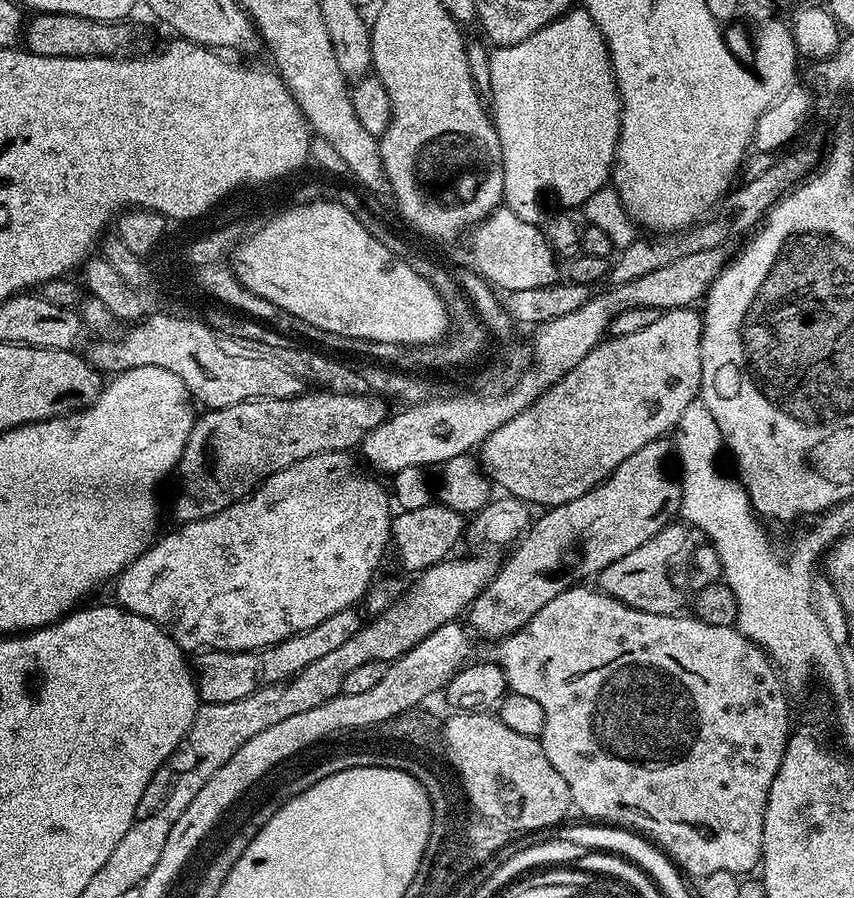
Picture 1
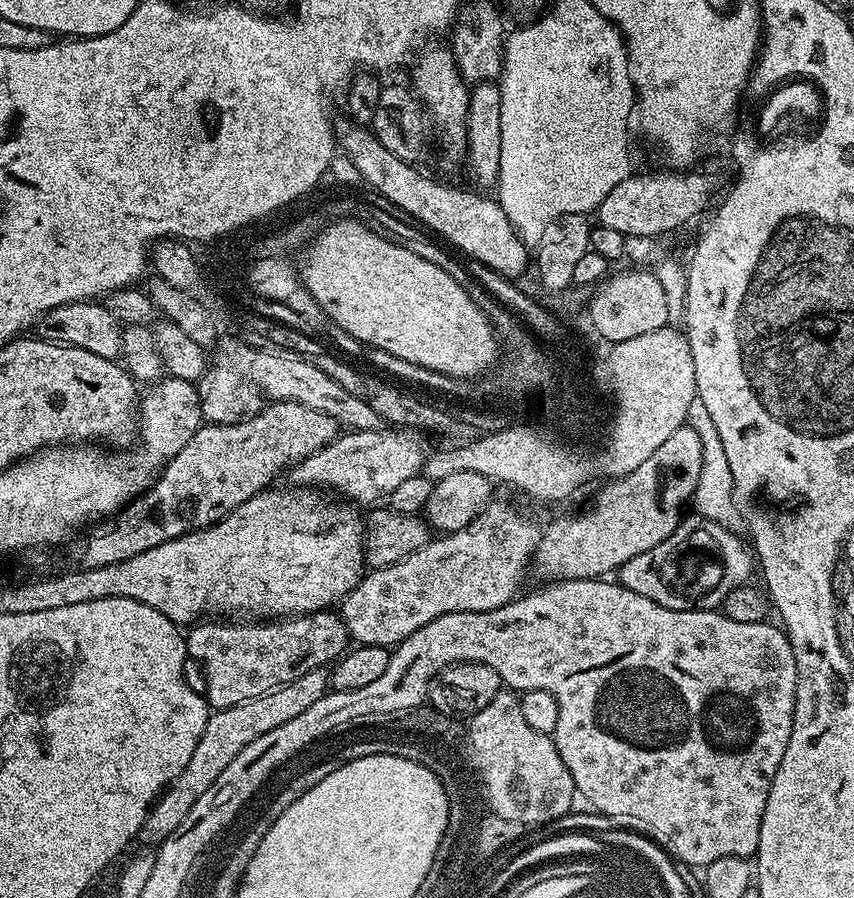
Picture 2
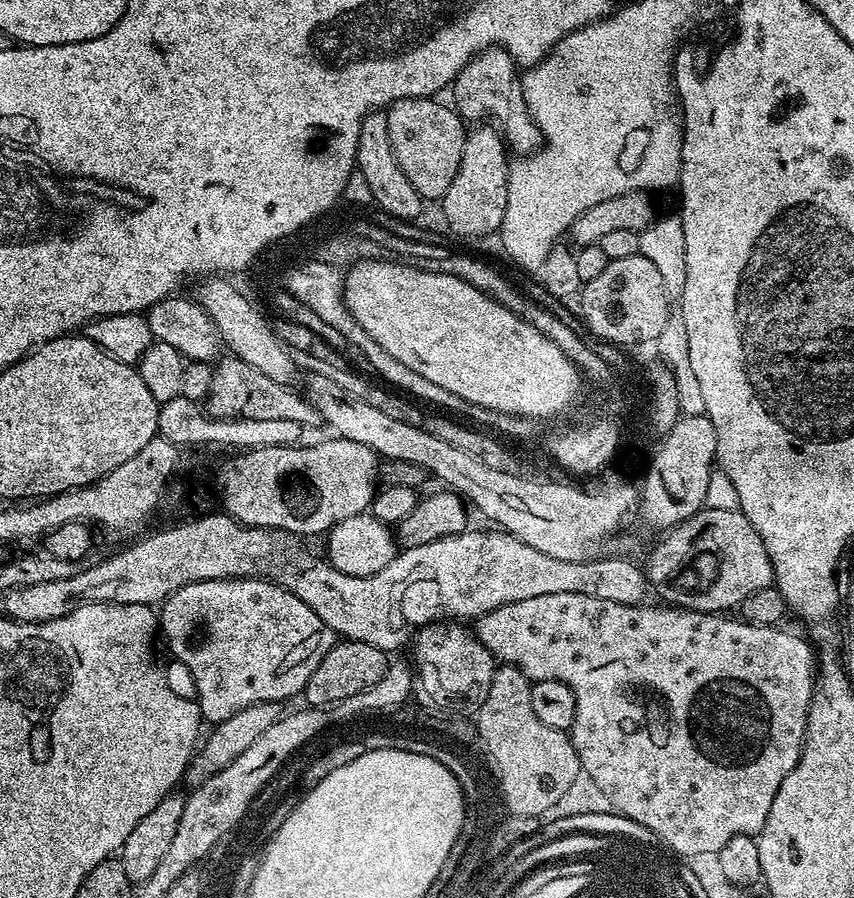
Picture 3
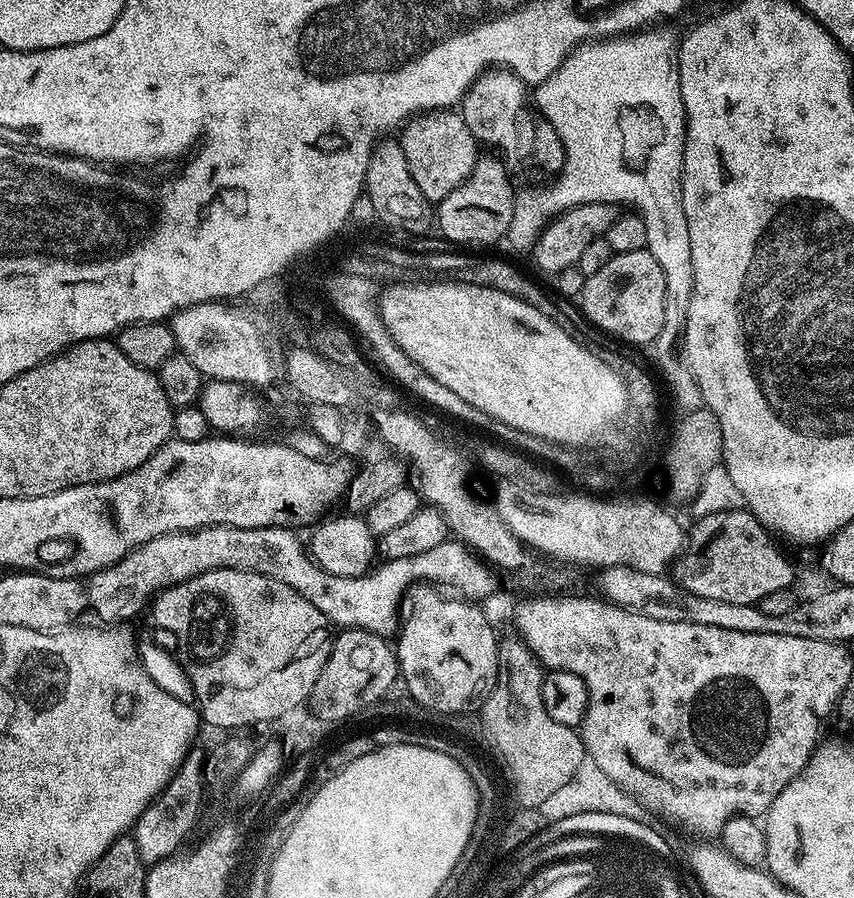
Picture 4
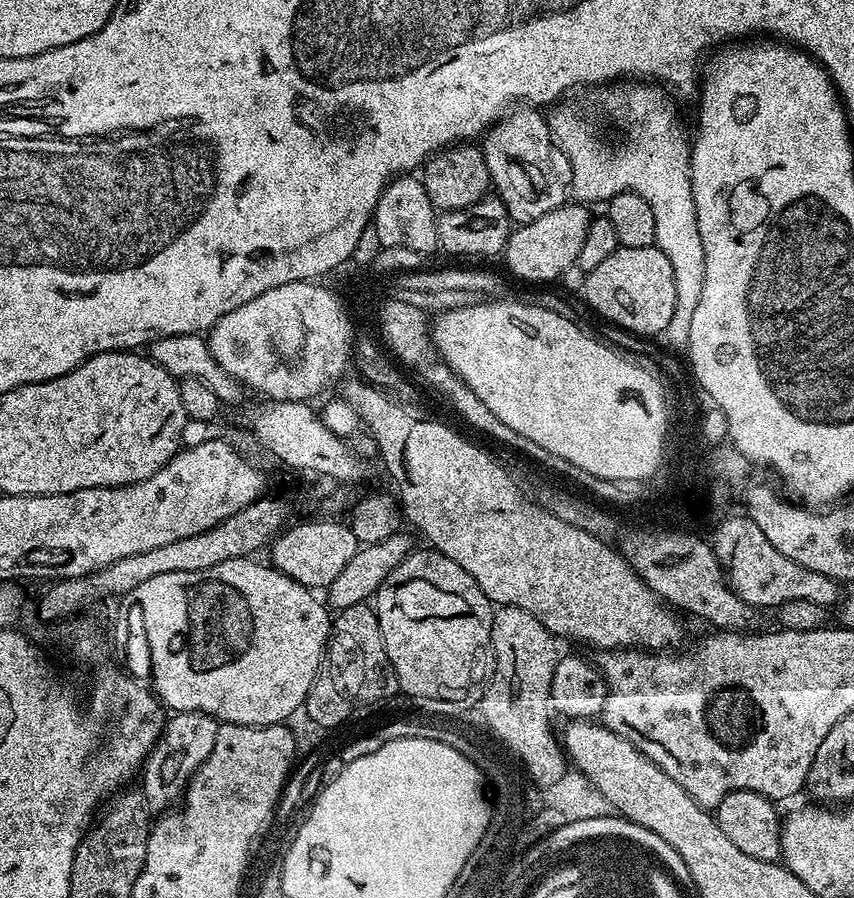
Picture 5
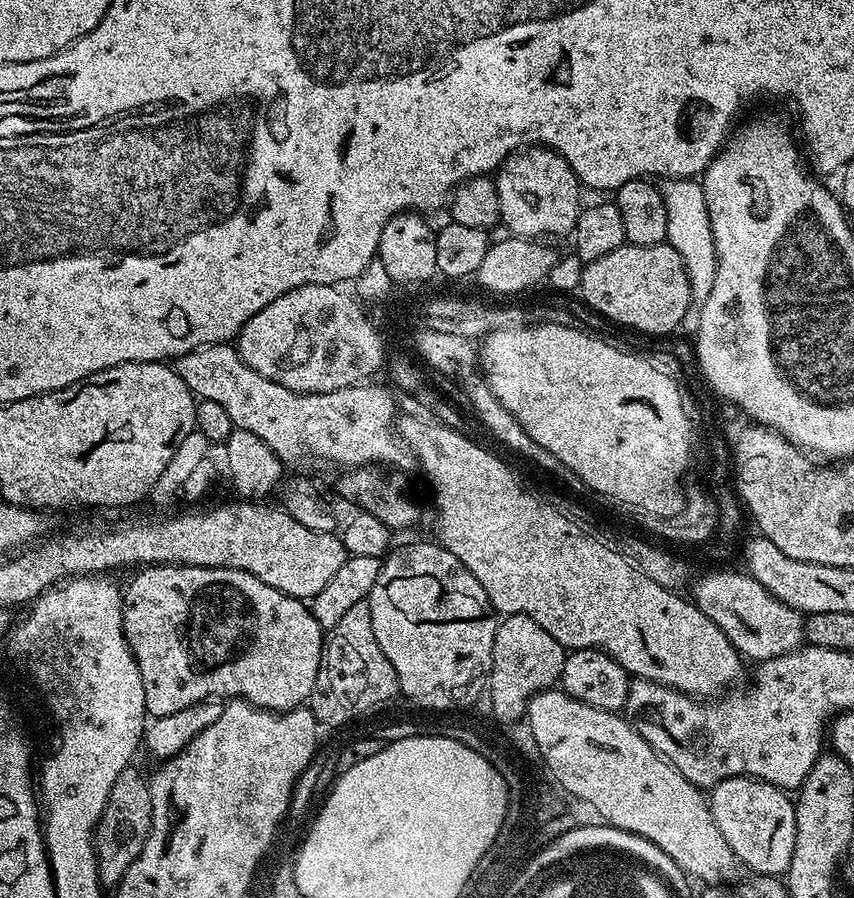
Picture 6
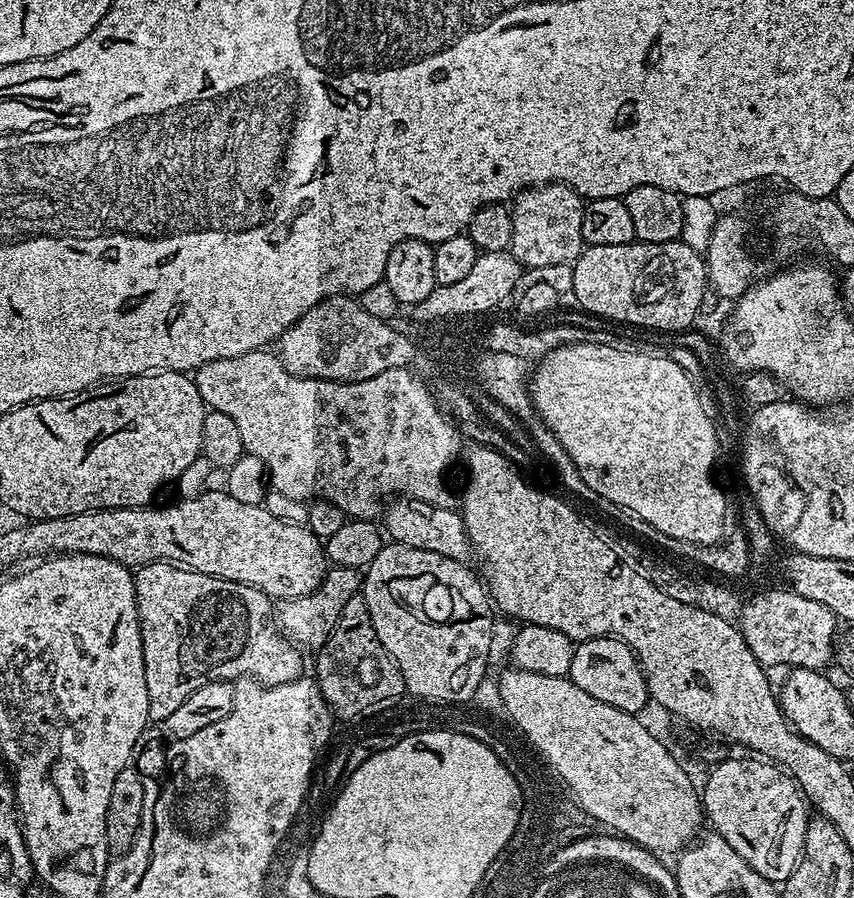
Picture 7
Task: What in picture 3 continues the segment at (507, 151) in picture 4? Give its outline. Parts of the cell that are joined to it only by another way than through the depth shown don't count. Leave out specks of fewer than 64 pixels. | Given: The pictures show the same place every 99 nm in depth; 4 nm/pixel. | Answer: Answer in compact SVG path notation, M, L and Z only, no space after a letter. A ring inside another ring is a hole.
M483 48L472 57L465 68L456 75L450 85L450 93L456 101L454 107L465 122L487 122L504 137L505 145L517 157L535 152L541 145L541 132L524 104L518 65L505 48ZM516 151L516 152L515 152Z

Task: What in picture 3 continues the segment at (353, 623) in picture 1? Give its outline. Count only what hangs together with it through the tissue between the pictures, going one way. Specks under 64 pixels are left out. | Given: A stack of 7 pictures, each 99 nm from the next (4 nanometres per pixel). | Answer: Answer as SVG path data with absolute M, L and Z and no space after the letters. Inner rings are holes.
M233 578L230 580L203 580L202 582L194 582L182 586L175 592L173 596L163 601L162 607L158 612L158 628L168 639L168 648L188 667L188 672L192 676L200 676L204 672L204 668L208 671L208 696L199 697L201 717L205 721L209 720L209 725L215 726L223 722L226 718L230 718L232 714L255 704L270 702L285 702L291 696L299 697L304 691L306 682L310 682L310 674L314 674L314 670L318 666L318 662L322 662L322 658L326 658L326 654L334 643L334 633L332 629L326 626L326 622L322 622L322 618L318 618L318 614L314 614L314 610L310 610L310 606L306 606L306 602L302 602L302 598L298 598L293 592L288 592L281 584L273 584L270 580L263 578Z

